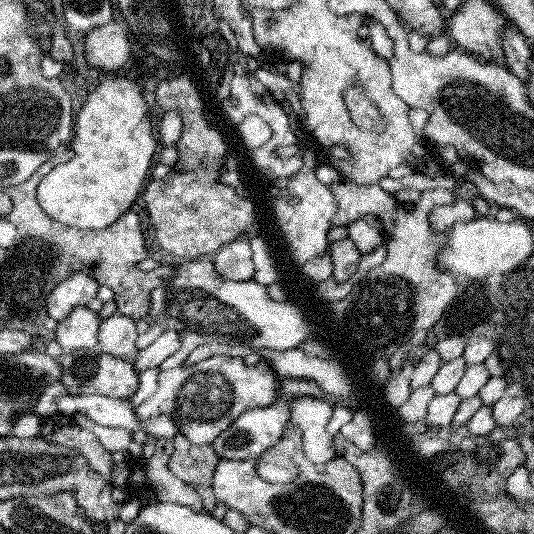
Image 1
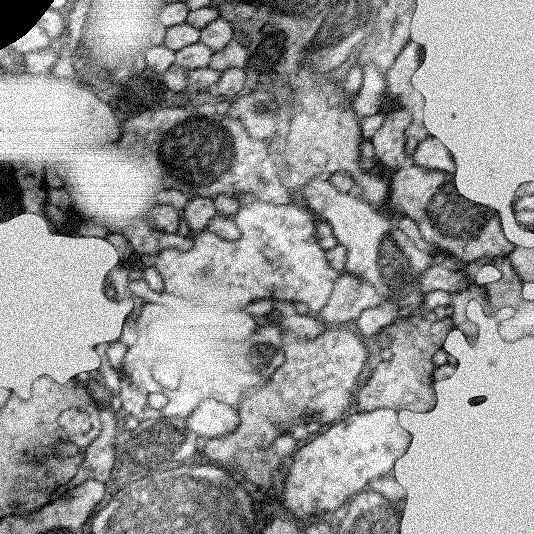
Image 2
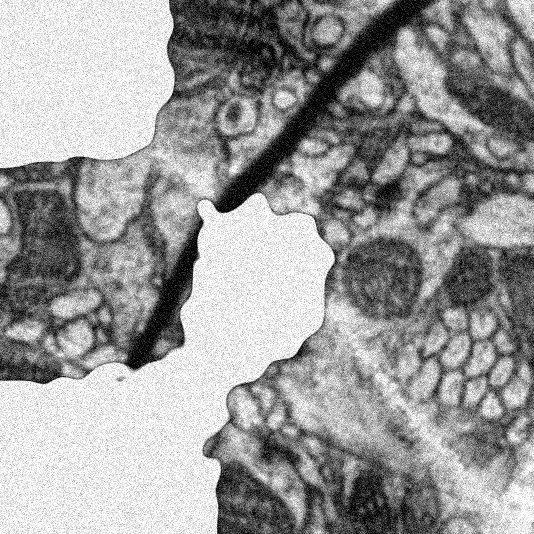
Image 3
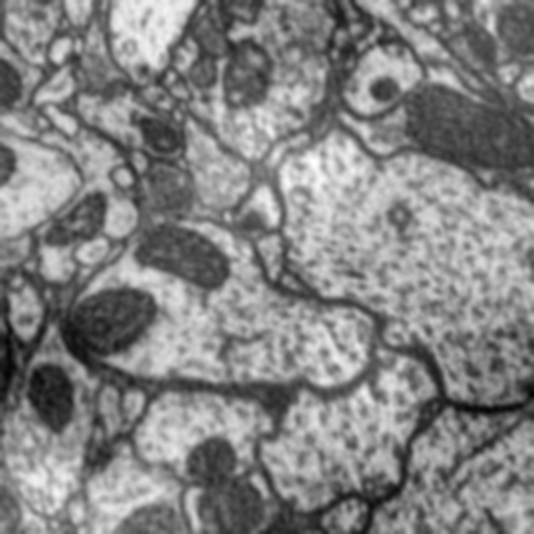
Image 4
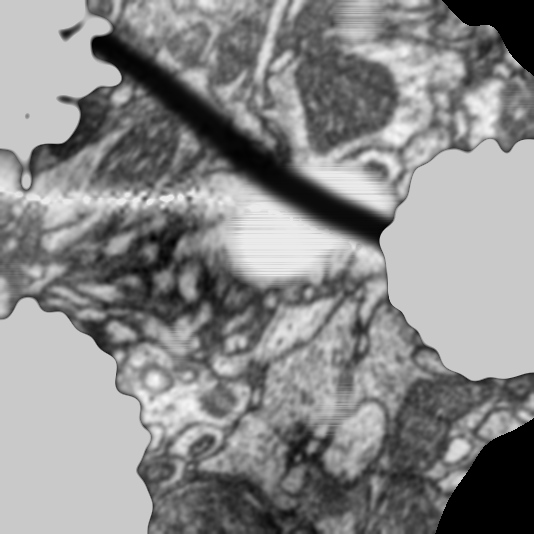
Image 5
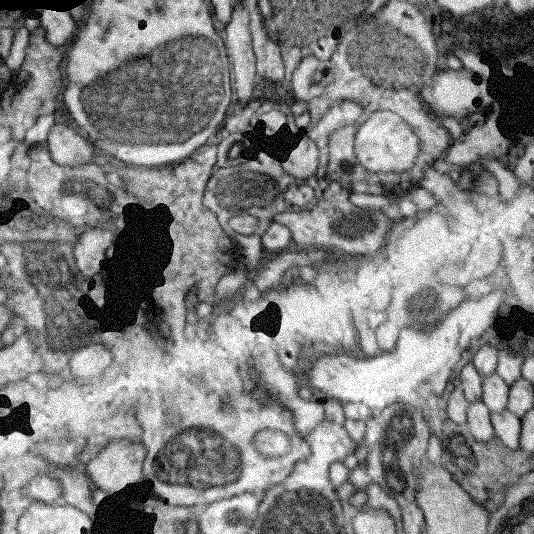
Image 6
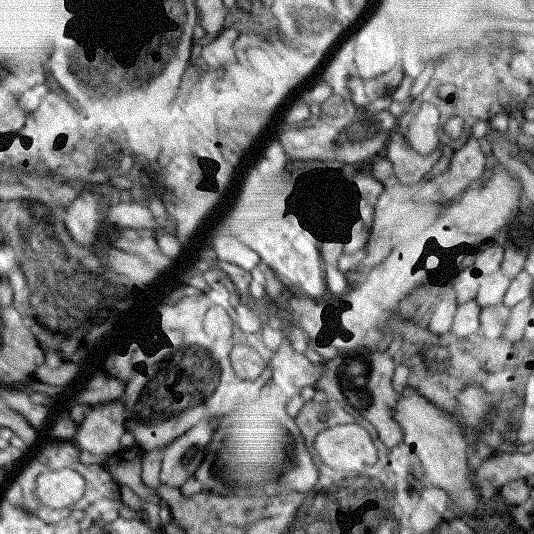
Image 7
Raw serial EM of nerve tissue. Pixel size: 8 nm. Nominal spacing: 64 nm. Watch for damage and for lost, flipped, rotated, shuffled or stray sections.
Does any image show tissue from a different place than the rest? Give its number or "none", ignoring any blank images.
4

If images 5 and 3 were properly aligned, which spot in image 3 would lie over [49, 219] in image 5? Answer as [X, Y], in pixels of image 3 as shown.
[444, 193]

